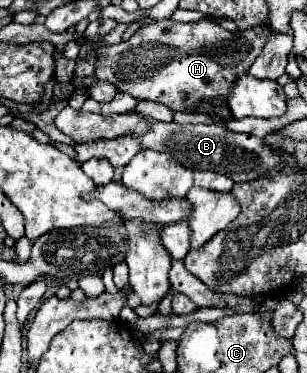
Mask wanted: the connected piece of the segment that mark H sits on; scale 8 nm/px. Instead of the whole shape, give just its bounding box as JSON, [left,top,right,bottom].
[95,20,269,112]

